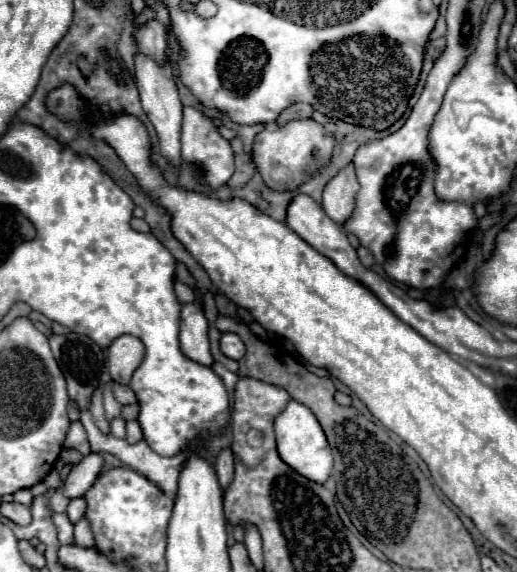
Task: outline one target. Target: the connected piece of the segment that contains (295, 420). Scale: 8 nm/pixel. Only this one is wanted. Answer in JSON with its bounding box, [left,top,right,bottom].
[275,401,333,483]

